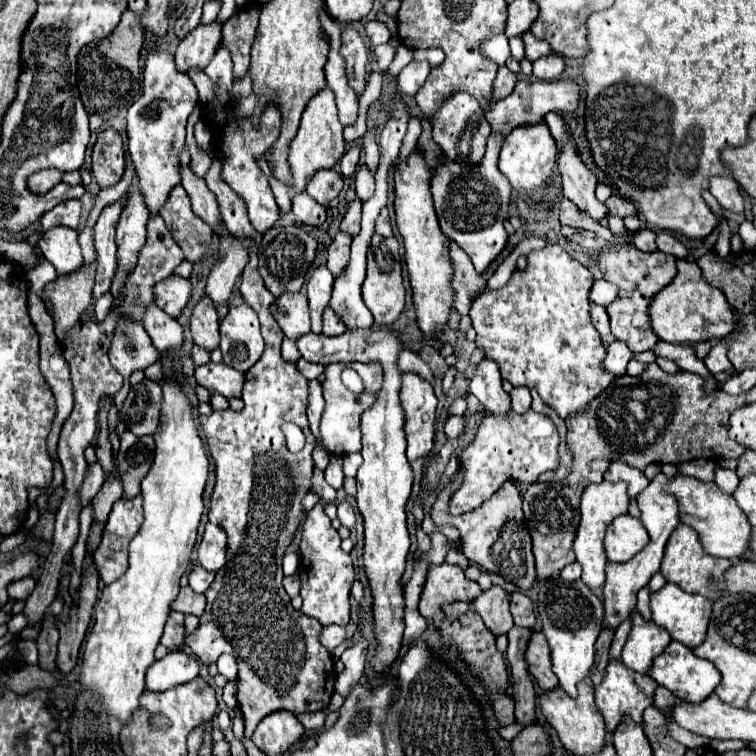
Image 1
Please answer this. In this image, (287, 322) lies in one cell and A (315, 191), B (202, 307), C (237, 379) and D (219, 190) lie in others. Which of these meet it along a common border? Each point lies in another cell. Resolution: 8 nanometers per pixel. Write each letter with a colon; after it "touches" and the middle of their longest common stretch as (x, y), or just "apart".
A: apart
B: apart
C: apart
D: touches (275, 318)

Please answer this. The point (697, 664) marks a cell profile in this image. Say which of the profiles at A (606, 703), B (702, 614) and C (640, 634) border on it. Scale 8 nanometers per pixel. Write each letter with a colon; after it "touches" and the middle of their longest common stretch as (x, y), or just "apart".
A: touches (653, 679)
B: touches (682, 643)
C: touches (658, 655)

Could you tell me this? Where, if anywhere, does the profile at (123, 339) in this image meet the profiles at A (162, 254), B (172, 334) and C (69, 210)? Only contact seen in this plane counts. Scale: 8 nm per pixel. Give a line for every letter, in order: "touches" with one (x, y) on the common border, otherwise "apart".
A: touches (131, 319)
B: touches (150, 338)
C: apart

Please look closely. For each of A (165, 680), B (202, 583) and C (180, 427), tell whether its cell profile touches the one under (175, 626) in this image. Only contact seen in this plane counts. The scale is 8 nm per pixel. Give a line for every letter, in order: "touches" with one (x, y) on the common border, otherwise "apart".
A: touches (177, 649)
B: apart
C: touches (164, 625)

